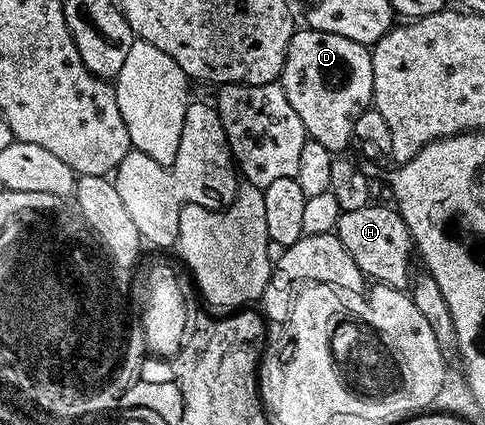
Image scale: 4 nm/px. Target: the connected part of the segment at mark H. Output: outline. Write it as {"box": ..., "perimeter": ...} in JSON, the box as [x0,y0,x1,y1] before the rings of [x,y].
{"box":[336,205,415,291],"perimeter":[[[369,205],[352,212],[341,212],[338,219],[336,234],[340,245],[348,249],[352,261],[361,269],[367,280],[383,283],[406,291],[412,282],[410,271],[410,254],[415,254],[414,238],[410,236],[408,225],[401,213],[393,206],[375,207]]]}

